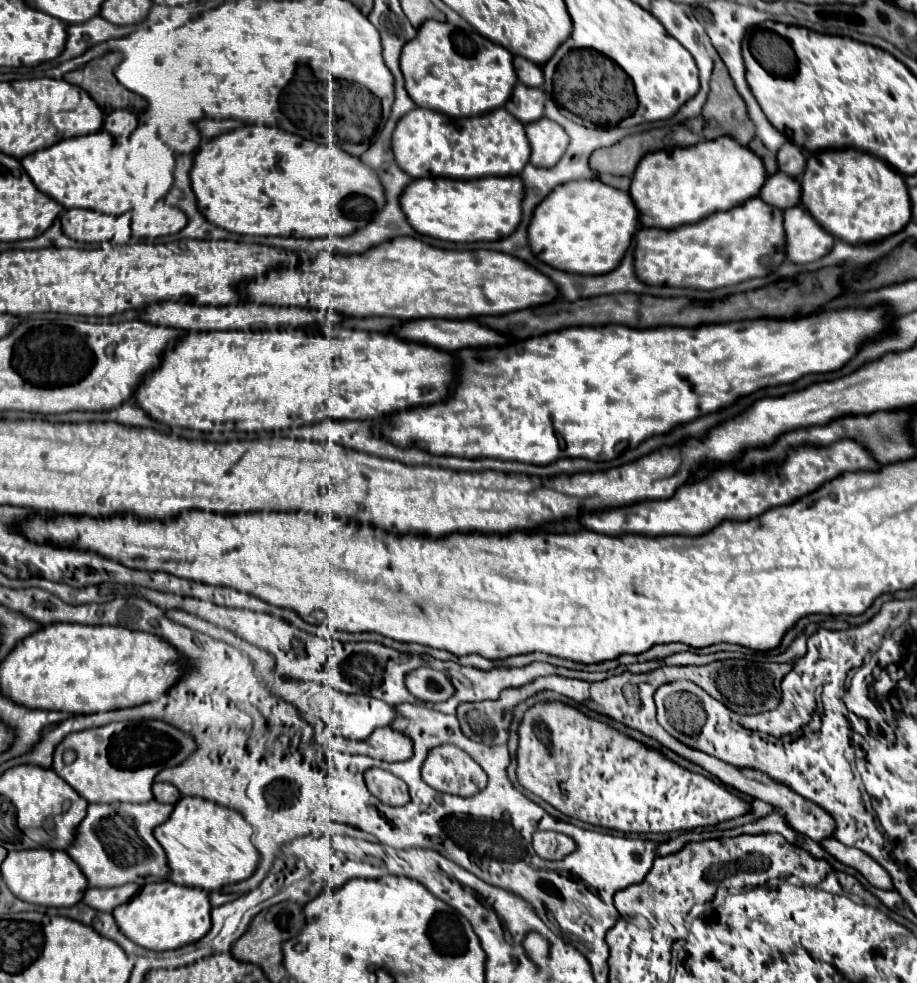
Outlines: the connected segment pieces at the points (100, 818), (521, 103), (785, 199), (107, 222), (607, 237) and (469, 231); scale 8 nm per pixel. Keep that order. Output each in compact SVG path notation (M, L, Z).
M156 800L144 804L90 804L76 842L66 852L80 866L92 888L114 888L128 882L138 886L164 882L170 878L170 868L164 848L154 838L154 828L166 822L172 810L174 806Z
M516 84L504 108L512 116L516 116L522 124L528 124L544 116L544 102L546 102L546 94L542 88L528 88L524 84Z
M776 172L770 176L760 192L760 198L780 210L800 204L800 182L792 180L792 176Z
M72 208L64 210L60 216L64 234L78 242L108 242L116 234L116 216L84 210L84 208Z
M576 180L576 182L566 182L554 188L554 192L548 194L546 200L538 204L534 210L534 218L528 228L528 238L532 244L532 252L536 256L564 272L574 272L574 274L604 274L610 272L620 264L624 258L624 252L628 250L636 230L638 230L640 220L636 220L636 206L632 204L632 198L628 192L616 190L600 180Z
M488 176L480 180L436 178L436 182L432 178L418 178L408 184L400 204L412 228L420 234L448 242L492 242L516 230L522 216L522 198L524 184L520 176Z

